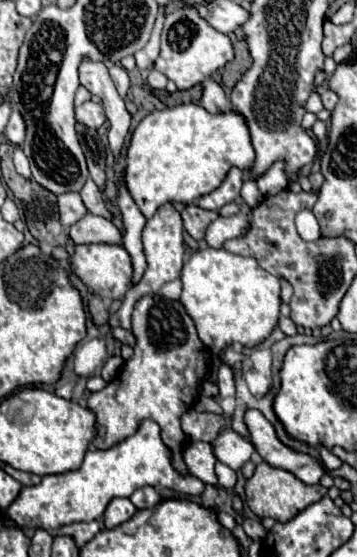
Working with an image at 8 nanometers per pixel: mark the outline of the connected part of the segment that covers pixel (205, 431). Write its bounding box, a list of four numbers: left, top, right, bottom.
[181,408,223,442]

